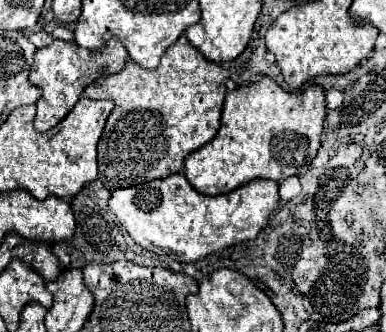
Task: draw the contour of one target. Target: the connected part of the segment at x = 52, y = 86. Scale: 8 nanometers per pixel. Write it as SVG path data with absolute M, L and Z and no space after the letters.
M111 38L101 50L85 50L75 42L53 40L49 46L39 48L33 56L33 70L29 74L31 82L41 88L41 98L37 100L37 114L35 114L35 128L39 132L47 132L55 124L59 124L69 110L77 104L83 96L83 90L89 82L105 76L121 72L127 62L127 50L121 46L117 38Z

